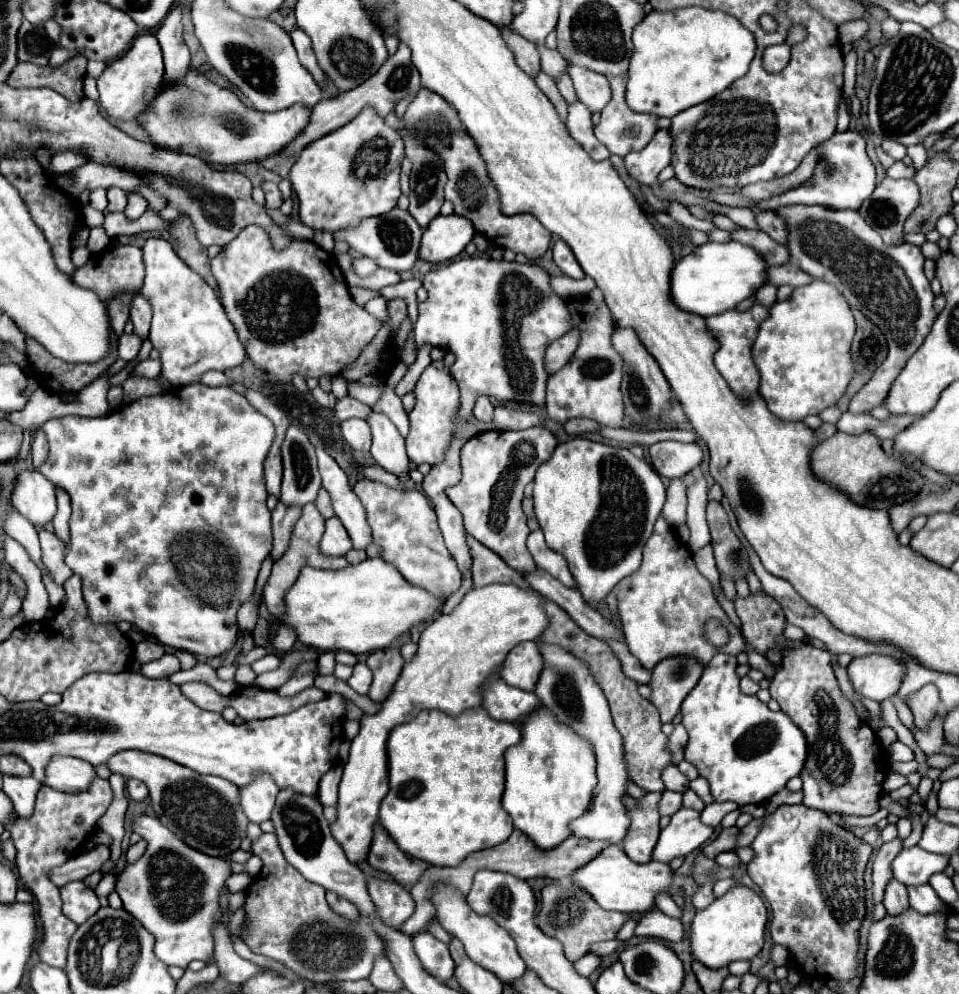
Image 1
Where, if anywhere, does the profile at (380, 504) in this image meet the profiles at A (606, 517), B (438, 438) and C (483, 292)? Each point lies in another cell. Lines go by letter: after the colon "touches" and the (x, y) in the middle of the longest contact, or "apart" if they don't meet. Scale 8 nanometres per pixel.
A: apart
B: apart
C: touches (440, 530)

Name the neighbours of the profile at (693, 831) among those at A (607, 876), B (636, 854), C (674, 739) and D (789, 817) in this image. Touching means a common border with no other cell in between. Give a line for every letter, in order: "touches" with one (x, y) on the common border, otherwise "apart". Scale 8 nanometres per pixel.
A: touches (661, 861)
B: touches (656, 844)
C: apart
D: apart

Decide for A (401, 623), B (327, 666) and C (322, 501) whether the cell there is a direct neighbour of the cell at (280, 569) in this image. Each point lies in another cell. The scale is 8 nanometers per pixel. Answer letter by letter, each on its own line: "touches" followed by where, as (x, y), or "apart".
A: touches (298, 575)
B: apart
C: touches (318, 511)

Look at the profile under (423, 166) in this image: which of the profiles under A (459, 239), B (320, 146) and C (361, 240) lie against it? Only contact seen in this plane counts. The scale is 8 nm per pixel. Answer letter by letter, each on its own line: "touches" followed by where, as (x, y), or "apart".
A: touches (431, 220)
B: touches (398, 134)
C: touches (415, 220)

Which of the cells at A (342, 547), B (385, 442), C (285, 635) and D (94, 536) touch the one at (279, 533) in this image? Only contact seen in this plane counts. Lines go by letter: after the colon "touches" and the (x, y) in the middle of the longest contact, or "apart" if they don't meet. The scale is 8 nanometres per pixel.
A: apart
B: apart
C: apart
D: touches (271, 533)

